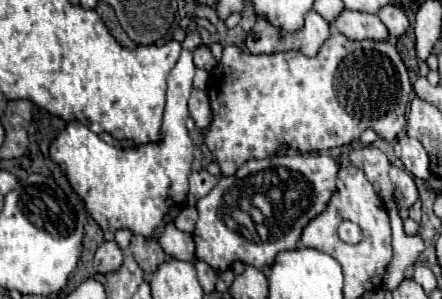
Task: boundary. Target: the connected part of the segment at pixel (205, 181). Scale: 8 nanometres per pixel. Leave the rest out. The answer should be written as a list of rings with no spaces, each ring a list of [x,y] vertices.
[[[205,169],[193,171],[193,173],[189,175],[189,195],[187,195],[187,203],[195,203],[197,199],[205,197],[220,178],[222,178],[221,175],[213,177],[213,175],[209,175]]]

